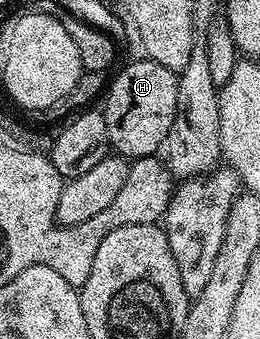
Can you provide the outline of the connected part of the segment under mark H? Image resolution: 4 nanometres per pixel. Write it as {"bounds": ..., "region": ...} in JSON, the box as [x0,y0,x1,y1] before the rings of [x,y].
{"bounds":[101,61,178,160],"region":[[[141,61],[128,63],[111,82],[109,79],[104,94],[106,106],[101,107],[104,124],[108,124],[110,149],[127,160],[157,155],[165,147],[172,120],[176,120],[178,74],[164,64]]]}

